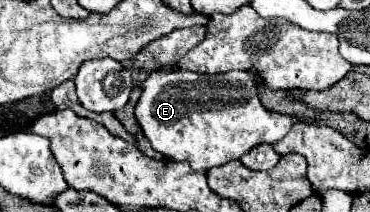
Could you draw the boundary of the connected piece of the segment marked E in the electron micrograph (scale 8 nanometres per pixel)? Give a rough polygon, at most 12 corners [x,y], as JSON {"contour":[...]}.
{"contour":[[156,70],[136,120],[210,170],[286,136],[252,72]]}

